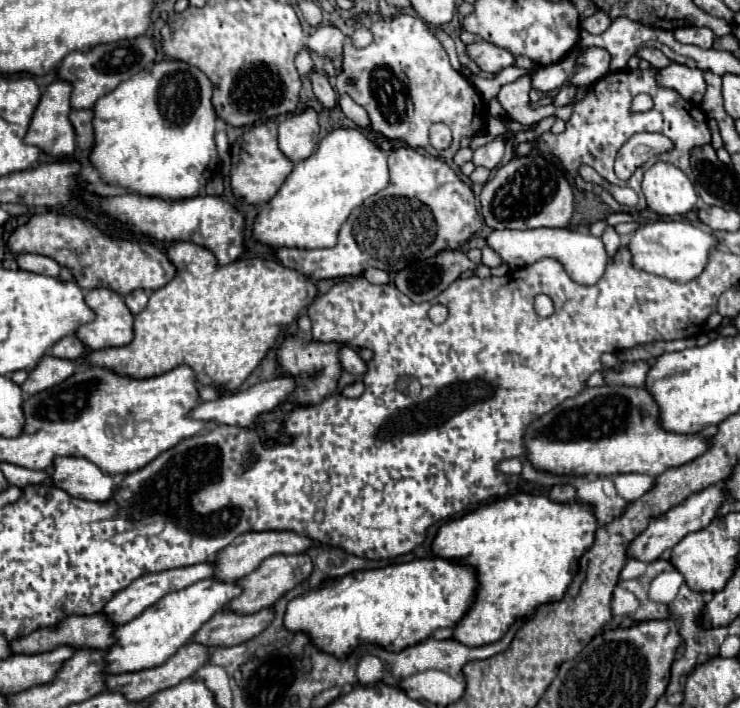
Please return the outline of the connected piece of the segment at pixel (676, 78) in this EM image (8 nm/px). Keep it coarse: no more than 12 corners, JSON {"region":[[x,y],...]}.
{"region":[[671,63],[657,71],[657,85],[701,103],[701,69]]}

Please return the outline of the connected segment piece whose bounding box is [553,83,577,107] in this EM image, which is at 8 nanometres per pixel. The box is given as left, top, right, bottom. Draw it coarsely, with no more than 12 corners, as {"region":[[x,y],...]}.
{"region":[[563,85],[555,97],[555,107],[567,105],[577,87]]}

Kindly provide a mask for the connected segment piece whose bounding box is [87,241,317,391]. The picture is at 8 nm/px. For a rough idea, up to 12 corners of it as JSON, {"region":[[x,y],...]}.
{"region":[[191,241],[125,347],[131,377],[189,365],[237,391],[317,287],[279,261]]}

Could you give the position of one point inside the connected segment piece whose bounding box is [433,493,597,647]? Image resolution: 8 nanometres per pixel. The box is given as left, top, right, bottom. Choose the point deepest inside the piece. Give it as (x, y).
(523, 547)

